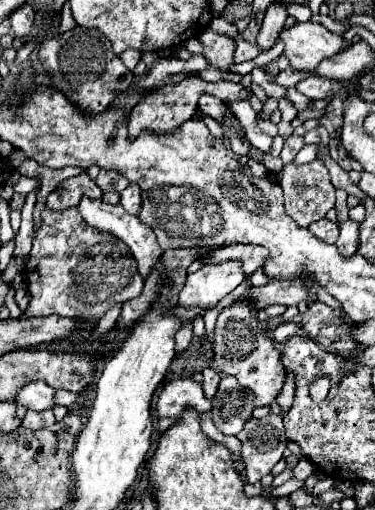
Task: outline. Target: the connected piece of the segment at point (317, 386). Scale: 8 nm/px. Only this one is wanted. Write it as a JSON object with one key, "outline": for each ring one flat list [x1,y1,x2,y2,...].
{"outline":[[319,377,317,381,313,381,313,383,309,385,309,393,311,393,311,397,313,397,315,401,325,399,325,395,329,393,329,379,327,379,327,377]]}

